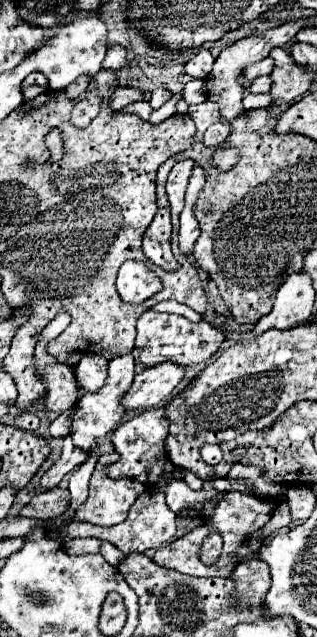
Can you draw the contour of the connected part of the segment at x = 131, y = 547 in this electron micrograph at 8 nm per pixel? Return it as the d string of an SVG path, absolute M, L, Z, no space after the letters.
M151 487L151 491L145 491L133 503L127 519L123 523L119 523L119 525L99 527L99 525L91 525L91 523L71 521L71 523L65 523L57 533L51 533L51 535L55 535L55 539L59 539L59 541L63 541L65 537L99 537L103 541L113 543L125 555L129 555L129 553L145 553L149 549L159 549L161 545L165 545L175 535L175 519L177 519L177 515L165 503L163 491Z

